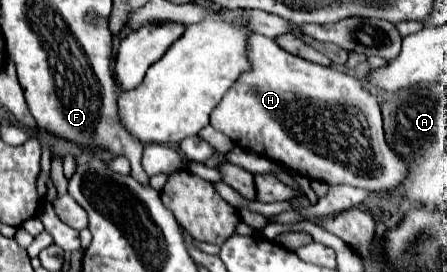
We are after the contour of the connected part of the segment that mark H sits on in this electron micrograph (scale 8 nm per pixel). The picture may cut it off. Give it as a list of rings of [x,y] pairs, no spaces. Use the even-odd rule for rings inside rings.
[[[257,33],[249,35],[247,57],[251,69],[233,83],[229,93],[225,93],[211,113],[211,125],[217,131],[225,133],[235,145],[277,161],[311,181],[325,181],[329,185],[345,183],[369,191],[393,189],[403,181],[407,165],[387,147],[379,103],[359,79],[341,73],[335,67],[323,67],[297,55],[289,55],[277,47],[273,39]]]

